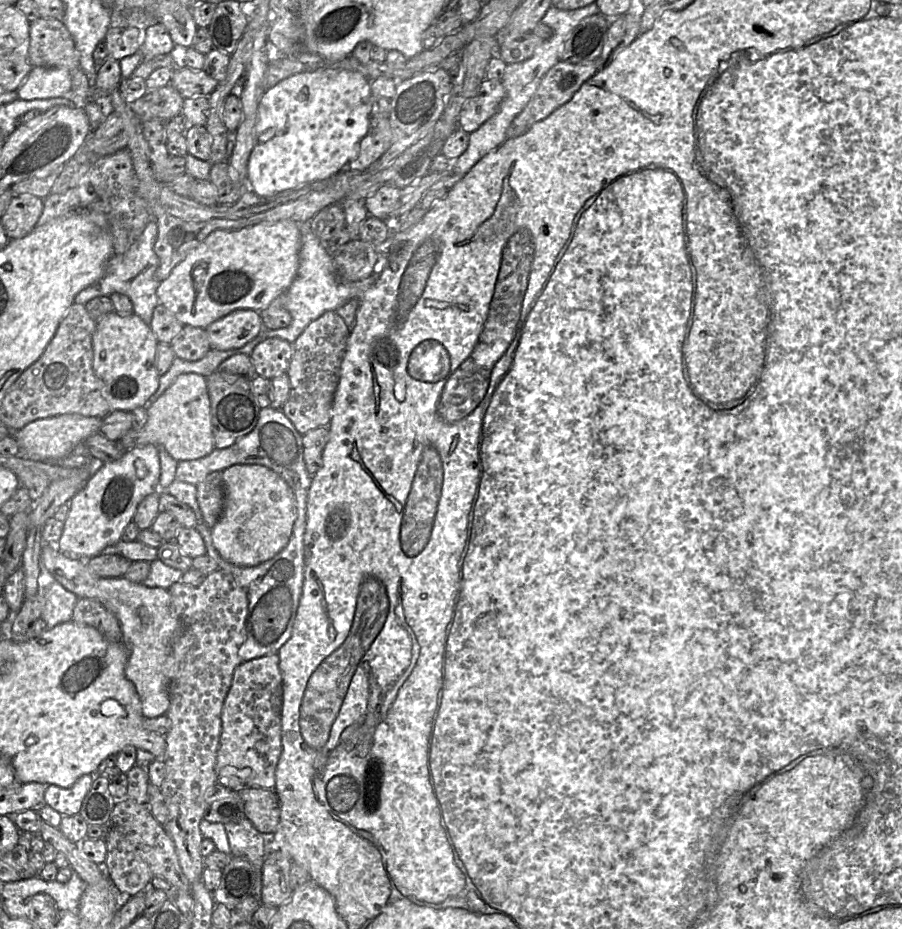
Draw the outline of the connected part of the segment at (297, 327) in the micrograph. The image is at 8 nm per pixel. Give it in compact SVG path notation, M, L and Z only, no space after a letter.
M309 222L298 223L298 224L301 235L299 266L292 284L285 292L285 305L284 305L284 308L290 313L292 321L290 325L285 328L276 330L265 329L264 332L262 332L262 322L261 322L261 331L260 334L258 334L258 336L261 336L262 340L271 337L278 337L280 339L293 343L312 321L314 321L327 311L336 311L338 308L346 304L351 299L360 300L363 297L364 293L370 287L372 287L378 280L379 270L377 268L376 272L373 272L369 277L363 280L348 282L348 283L342 282L336 275L336 268L334 266L333 257L326 251L326 249L321 244L320 240L315 236L315 234L311 230Z

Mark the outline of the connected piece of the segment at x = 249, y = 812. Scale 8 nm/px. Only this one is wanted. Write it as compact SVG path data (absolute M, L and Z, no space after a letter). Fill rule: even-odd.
M246 787L238 792L246 817L260 833L270 837L280 820L280 802L274 789Z

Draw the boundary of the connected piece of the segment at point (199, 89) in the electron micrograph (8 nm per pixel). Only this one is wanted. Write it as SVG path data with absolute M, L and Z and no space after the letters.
M176 67L170 81L179 94L185 98L209 96L220 82L208 75L203 69L192 70L187 67Z

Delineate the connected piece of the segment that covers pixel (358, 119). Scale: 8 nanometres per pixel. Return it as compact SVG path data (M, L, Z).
M349 70L307 71L292 75L267 89L262 95L258 107L257 122L254 128L254 147L248 160L246 184L257 195L269 197L307 183L328 179L345 169L348 163L357 156L360 141L369 131L372 111L371 97L371 81L361 73Z

